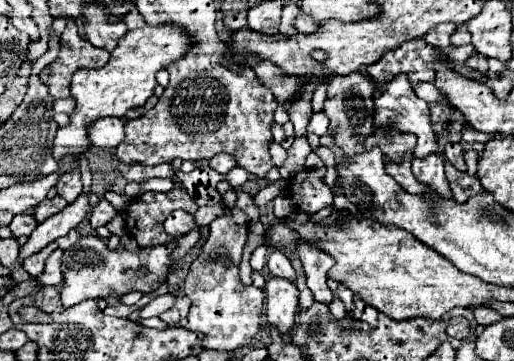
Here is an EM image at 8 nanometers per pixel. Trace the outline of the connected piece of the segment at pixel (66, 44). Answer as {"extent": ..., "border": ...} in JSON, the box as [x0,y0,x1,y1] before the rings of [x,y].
{"extent":[49,26,109,98],"border":[[[67,26],[61,34],[59,56],[49,64],[49,94],[53,98],[67,98],[71,76],[79,68],[103,68],[109,62],[109,52],[95,48],[77,34],[77,26]]]}

